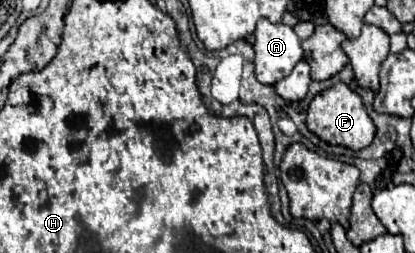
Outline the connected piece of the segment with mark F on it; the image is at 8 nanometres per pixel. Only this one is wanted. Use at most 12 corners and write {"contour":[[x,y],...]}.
{"contour":[[337,81],[313,97],[307,127],[329,145],[367,147],[363,97]]}

